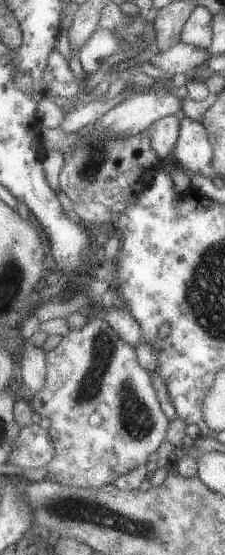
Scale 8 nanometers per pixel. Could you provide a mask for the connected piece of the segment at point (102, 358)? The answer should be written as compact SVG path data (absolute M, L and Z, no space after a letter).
M91 319L81 329L69 331L61 343L43 353L45 357L45 383L31 399L31 409L41 419L49 417L49 437L53 443L53 457L47 463L47 479L67 487L93 487L113 485L119 477L145 465L153 453L159 451L167 439L169 419L163 415L161 403L153 391L153 379L139 369L133 347L121 343L103 319Z

